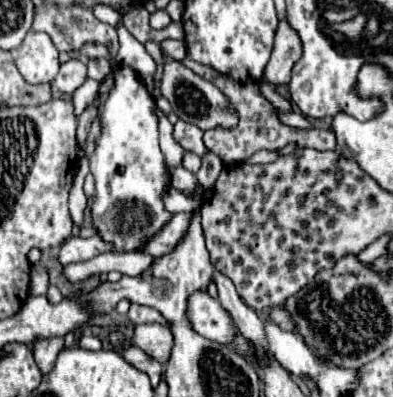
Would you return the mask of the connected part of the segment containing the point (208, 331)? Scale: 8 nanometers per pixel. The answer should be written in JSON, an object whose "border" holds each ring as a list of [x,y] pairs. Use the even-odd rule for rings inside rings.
{"border":[[[208,292],[190,294],[190,302],[186,308],[186,316],[190,318],[192,330],[220,344],[230,344],[236,332],[236,326],[230,314],[222,308],[222,304],[208,296]]]}

